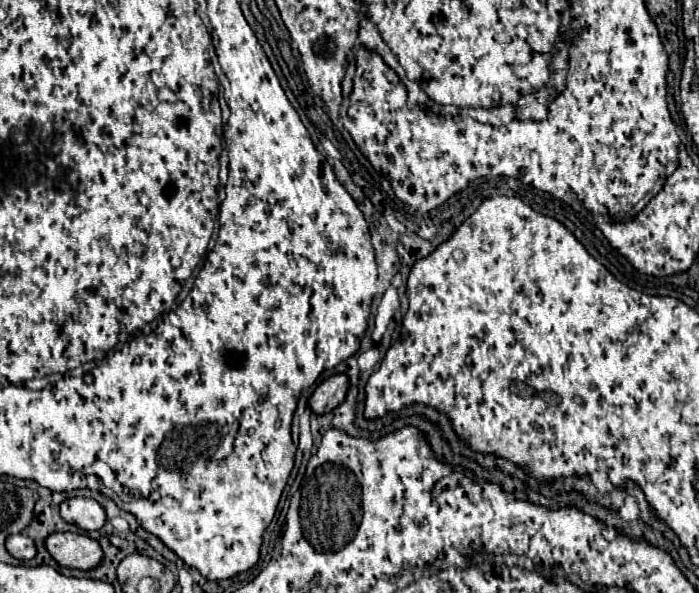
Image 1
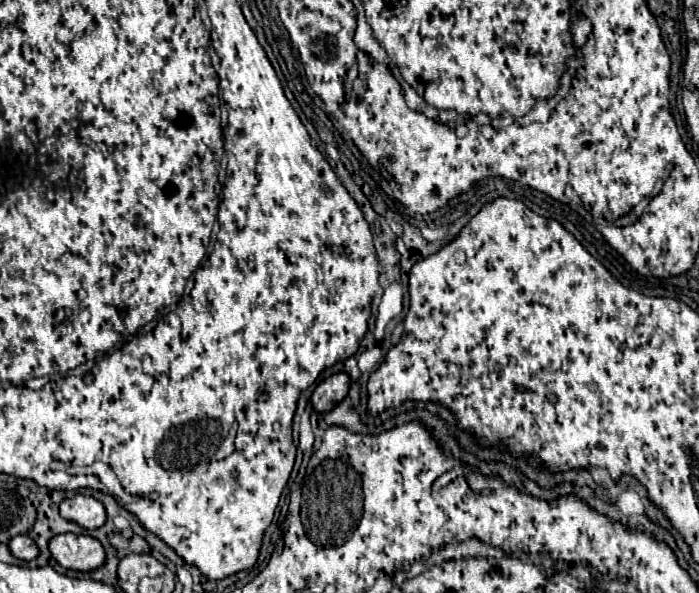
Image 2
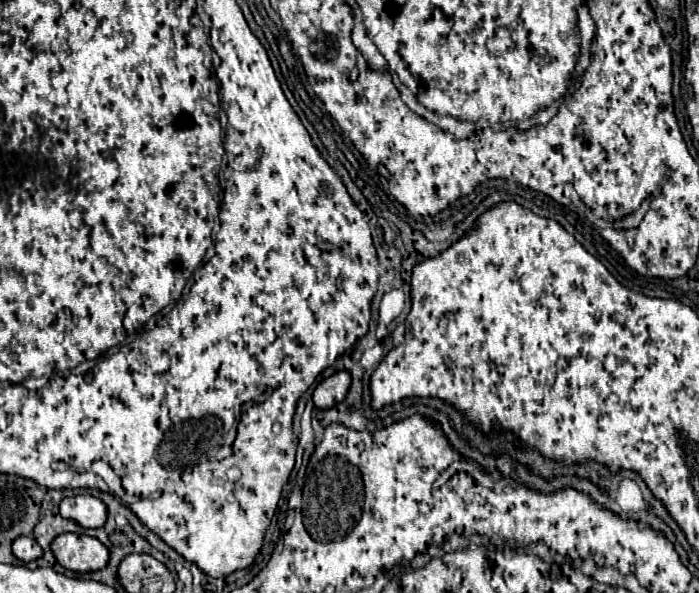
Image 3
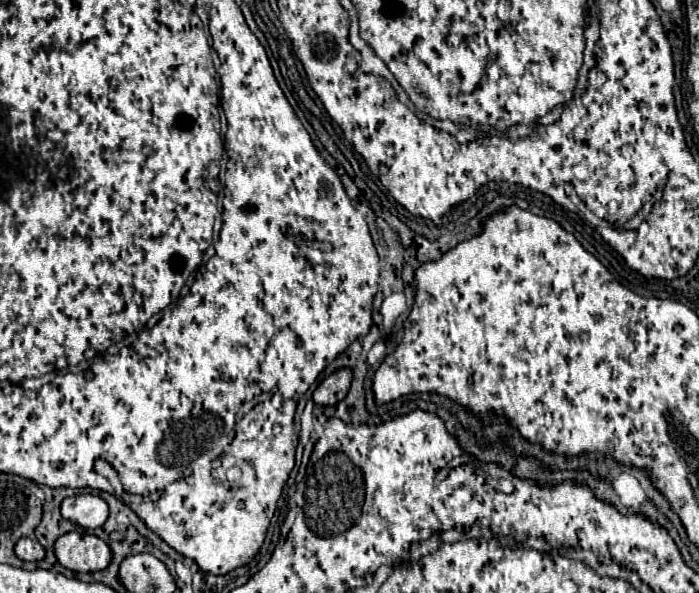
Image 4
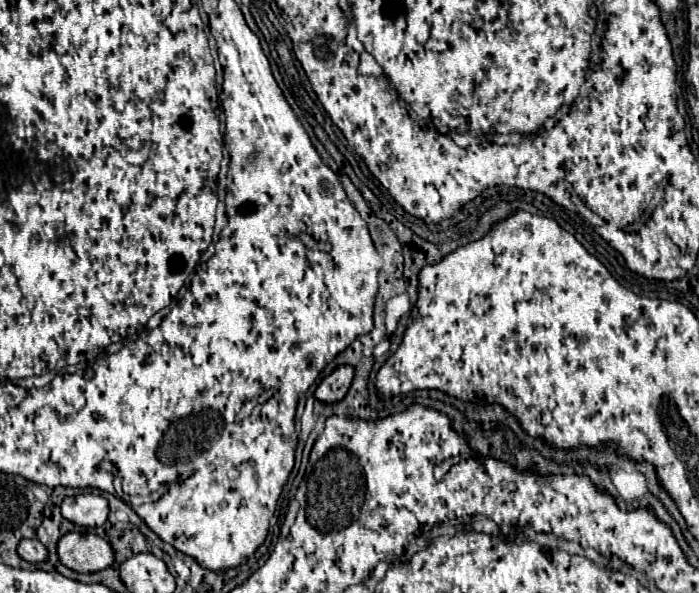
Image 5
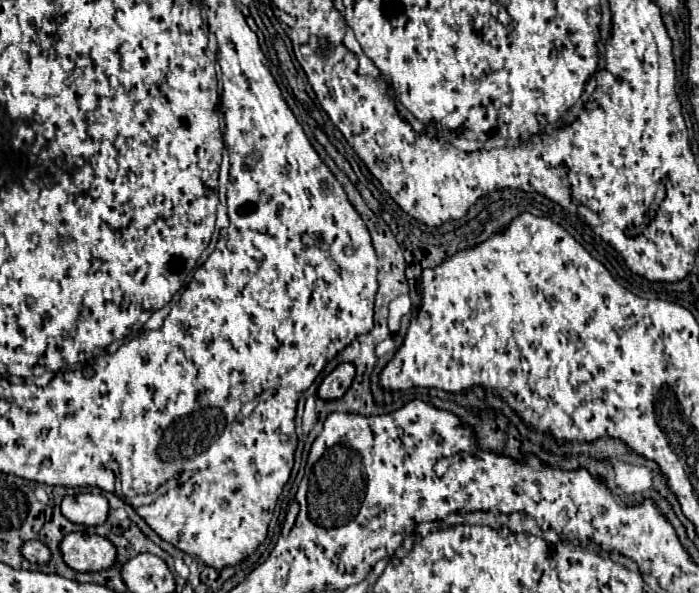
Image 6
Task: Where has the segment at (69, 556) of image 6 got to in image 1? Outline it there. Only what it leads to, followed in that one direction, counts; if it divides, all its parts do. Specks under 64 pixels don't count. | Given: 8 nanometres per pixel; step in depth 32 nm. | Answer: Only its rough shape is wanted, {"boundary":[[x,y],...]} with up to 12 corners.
{"boundary":[[84,534],[48,536],[50,556],[66,568],[92,570],[102,558],[98,540]]}

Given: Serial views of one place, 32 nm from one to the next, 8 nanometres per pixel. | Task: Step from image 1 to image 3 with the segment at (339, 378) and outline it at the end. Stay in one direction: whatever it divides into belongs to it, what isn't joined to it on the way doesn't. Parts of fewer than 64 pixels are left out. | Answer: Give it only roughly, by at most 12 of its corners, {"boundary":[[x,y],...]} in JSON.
{"boundary":[[340,370],[322,380],[312,400],[332,408],[346,398],[350,372]]}

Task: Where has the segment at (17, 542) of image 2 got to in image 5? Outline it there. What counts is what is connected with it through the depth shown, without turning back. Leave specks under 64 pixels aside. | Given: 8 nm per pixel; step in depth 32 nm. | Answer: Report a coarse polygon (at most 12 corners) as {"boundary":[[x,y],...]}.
{"boundary":[[36,538],[22,540],[18,552],[28,562],[48,560],[46,546]]}

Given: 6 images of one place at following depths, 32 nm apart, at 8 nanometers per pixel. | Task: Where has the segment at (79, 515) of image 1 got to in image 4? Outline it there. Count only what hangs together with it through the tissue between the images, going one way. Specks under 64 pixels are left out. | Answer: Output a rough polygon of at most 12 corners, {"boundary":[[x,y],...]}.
{"boundary":[[80,494],[62,500],[62,516],[82,528],[100,528],[108,504]]}

